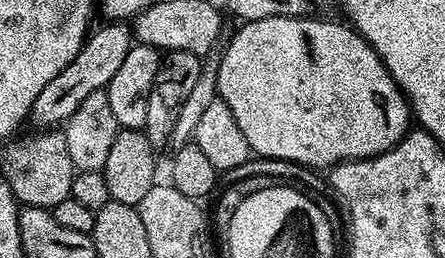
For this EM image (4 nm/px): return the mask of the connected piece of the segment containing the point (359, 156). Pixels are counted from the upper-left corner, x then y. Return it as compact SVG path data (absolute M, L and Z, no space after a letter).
M283 16L282 18L262 18L249 20L239 25L240 29L232 36L224 57L219 57L217 68L217 90L219 99L230 106L230 114L234 114L234 122L238 122L238 130L246 134L246 142L258 157L269 156L272 160L293 160L296 164L305 164L308 168L331 169L333 164L341 164L343 160L369 160L383 152L389 152L396 143L410 131L410 109L404 91L396 85L394 78L386 70L382 58L370 45L360 37L359 32L347 23L339 24L336 20L312 20L303 16Z

